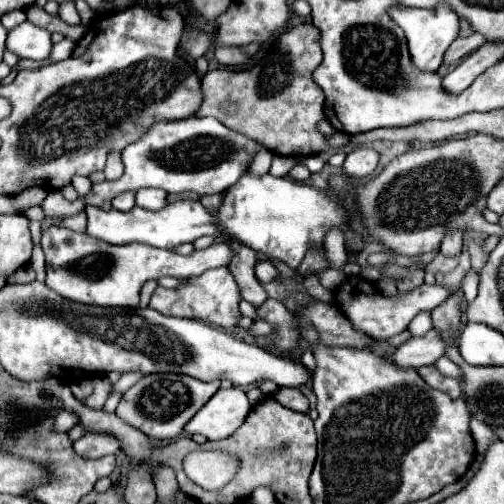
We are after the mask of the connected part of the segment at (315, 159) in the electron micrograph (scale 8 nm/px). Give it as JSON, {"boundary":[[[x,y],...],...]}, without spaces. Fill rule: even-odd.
{"boundary":[[[310,155],[309,157],[297,157],[297,163],[305,165],[311,173],[319,172],[323,166],[324,161],[319,155]]]}

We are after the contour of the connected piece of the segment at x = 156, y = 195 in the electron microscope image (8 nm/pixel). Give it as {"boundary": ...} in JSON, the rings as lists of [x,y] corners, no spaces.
{"boundary":[[[139,189],[135,193],[135,203],[139,207],[159,211],[163,205],[167,205],[167,193],[163,189]]]}

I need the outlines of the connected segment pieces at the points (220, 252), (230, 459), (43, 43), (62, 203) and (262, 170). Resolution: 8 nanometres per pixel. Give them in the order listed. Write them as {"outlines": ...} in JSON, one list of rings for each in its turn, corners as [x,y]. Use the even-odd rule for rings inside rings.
{"outlines":[[[[51,227],[43,231],[41,245],[47,261],[45,283],[69,301],[97,307],[137,307],[139,291],[145,281],[161,279],[165,275],[197,277],[207,269],[227,267],[233,257],[233,251],[221,241],[215,241],[203,251],[193,251],[189,257],[183,257],[175,251],[155,249],[143,243],[129,243],[117,247],[85,233],[75,233],[71,229],[61,227]]],[[[191,451],[183,465],[193,482],[203,489],[216,490],[234,477],[239,460],[225,451]]],[[[25,21],[13,31],[9,31],[7,49],[25,59],[47,59],[53,49],[51,33]]],[[[49,191],[49,195],[45,197],[45,203],[41,203],[41,209],[45,213],[45,217],[53,217],[53,219],[65,219],[71,217],[75,213],[79,213],[83,209],[83,199],[79,197],[77,201],[69,203],[67,199],[63,199],[61,191]]],[[[266,148],[262,149],[259,153],[257,153],[253,163],[250,165],[251,172],[257,176],[267,174],[271,167],[273,157],[273,152]]]]}

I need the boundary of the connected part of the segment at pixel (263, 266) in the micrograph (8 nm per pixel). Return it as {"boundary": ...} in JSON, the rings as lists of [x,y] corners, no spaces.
{"boundary":[[[261,261],[261,263],[257,263],[257,267],[255,267],[255,275],[257,275],[257,279],[265,285],[265,283],[271,283],[279,273],[277,273],[277,269],[273,267],[271,261]]]}

